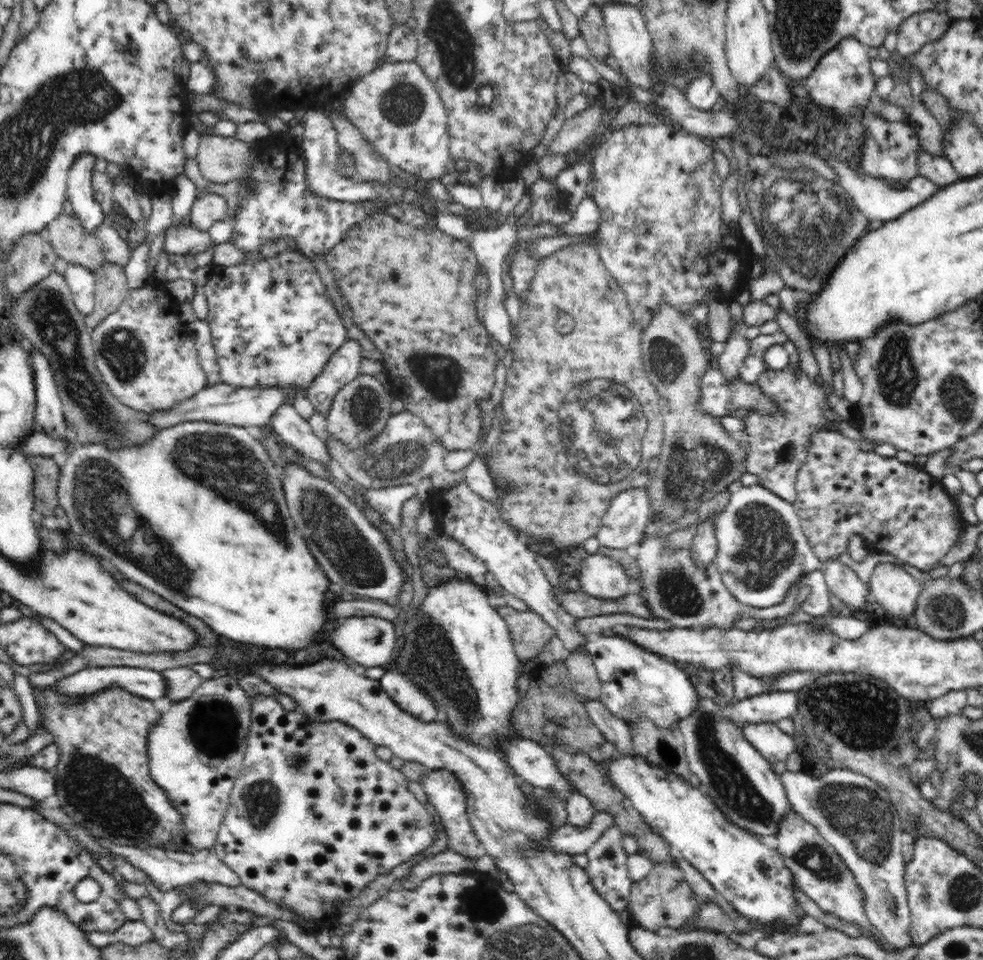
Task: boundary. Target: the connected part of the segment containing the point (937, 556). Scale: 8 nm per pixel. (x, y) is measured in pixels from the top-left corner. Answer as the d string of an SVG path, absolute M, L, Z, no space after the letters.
M819 430L810 437L808 455L797 473L797 497L793 502L801 528L812 551L822 562L839 558L847 550L849 537L860 535L870 552L891 553L920 571L930 571L957 542L966 522L956 503L945 493L939 480L923 468L902 464L895 458L883 458L875 452L863 452L854 439L836 431Z

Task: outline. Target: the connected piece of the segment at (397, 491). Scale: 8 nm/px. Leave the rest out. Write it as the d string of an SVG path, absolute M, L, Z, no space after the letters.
M408 483L376 490L367 490L355 485L355 490L356 494L360 493L363 500L379 512L383 522L398 530L400 530L400 524L402 524L400 509L404 501L417 495L416 485Z

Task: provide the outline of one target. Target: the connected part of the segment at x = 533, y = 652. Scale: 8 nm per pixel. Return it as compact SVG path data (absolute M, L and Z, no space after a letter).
M498 603L496 609L510 629L519 660L522 664L533 663L550 638L554 637L554 628L534 611L520 612L504 603Z

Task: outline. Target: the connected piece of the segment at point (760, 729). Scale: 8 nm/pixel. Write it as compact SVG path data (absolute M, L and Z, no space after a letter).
M748 723L742 731L752 746L771 763L785 761L797 751L793 736L784 733L776 723Z

